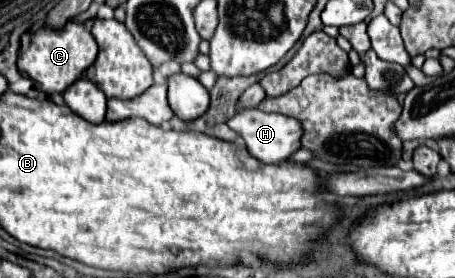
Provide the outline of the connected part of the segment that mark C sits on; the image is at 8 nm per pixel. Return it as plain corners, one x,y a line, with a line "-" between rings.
67,22
65,28
61,30
53,30
49,26
39,28
29,42
29,48
25,52
19,52
17,58
17,68
19,72
25,72
33,82
37,82
37,86
47,92
65,92
67,86
71,86
77,78
83,76
83,72
95,62
97,58
97,42
91,36
89,30
85,30
83,24
79,22

